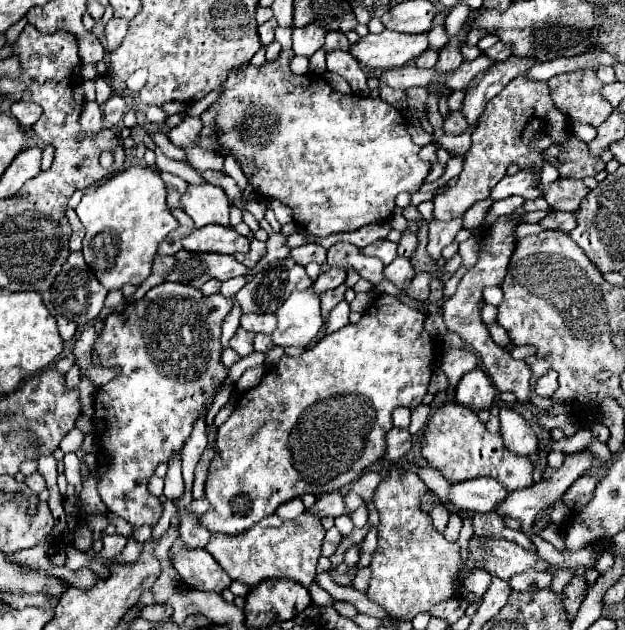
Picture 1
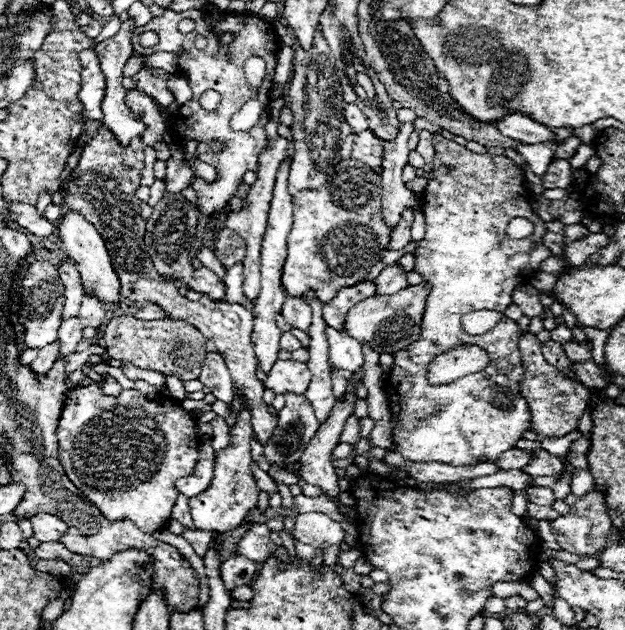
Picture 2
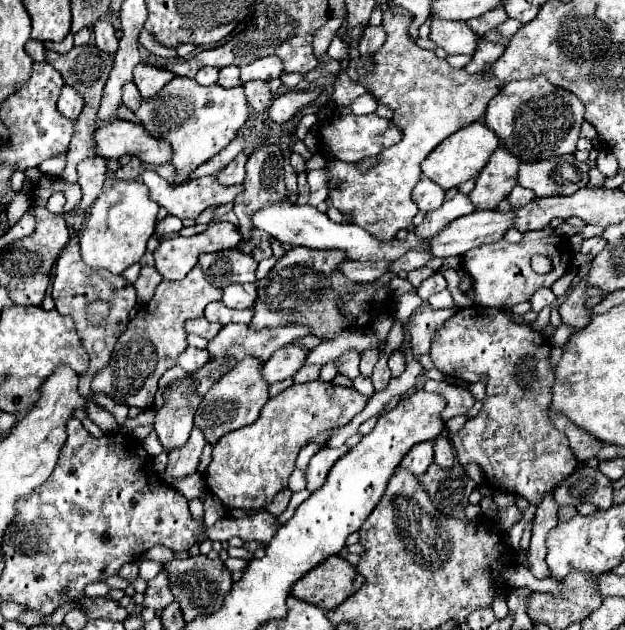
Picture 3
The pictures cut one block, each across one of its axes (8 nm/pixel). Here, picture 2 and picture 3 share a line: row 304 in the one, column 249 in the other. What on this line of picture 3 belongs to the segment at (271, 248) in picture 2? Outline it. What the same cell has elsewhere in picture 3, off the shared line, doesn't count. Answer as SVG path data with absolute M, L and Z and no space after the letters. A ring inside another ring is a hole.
M238 248L234 250L220 250L212 254L200 254L198 262L210 278L210 284L216 288L226 288L234 282L246 284L246 282L256 282L256 262L250 254L240 252Z

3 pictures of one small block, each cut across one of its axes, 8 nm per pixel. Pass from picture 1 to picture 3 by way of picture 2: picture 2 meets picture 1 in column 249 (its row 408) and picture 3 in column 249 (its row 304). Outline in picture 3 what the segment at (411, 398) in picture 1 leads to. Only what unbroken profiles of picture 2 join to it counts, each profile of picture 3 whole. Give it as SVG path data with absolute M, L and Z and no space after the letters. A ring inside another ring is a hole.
M314 380L292 384L264 404L254 424L234 430L216 442L212 462L206 470L208 490L218 496L226 508L266 508L268 502L288 486L298 452L310 442L324 446L338 428L346 426L364 410L368 400L370 396L360 394L356 388L334 386L332 382Z

